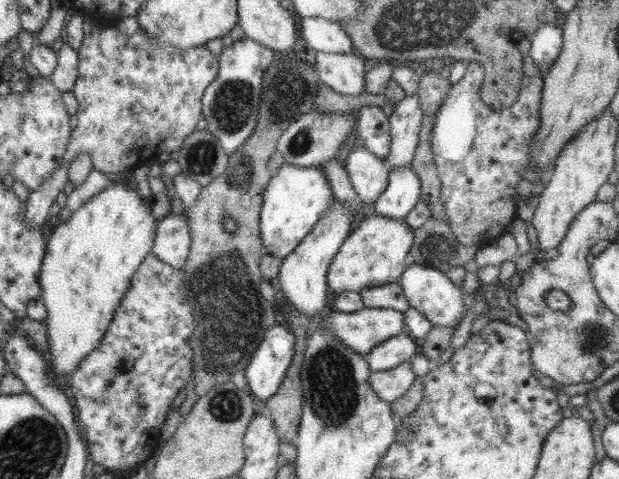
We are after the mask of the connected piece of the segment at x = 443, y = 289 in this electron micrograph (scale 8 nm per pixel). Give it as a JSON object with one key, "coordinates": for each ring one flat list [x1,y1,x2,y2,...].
{"coordinates":[[412,264,406,267,398,280,409,305,418,309,434,326,453,327,459,325,464,318,463,292,445,273,429,266]]}

